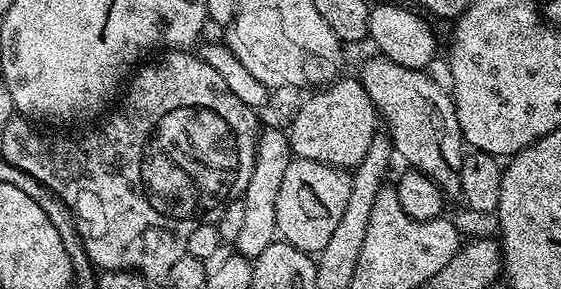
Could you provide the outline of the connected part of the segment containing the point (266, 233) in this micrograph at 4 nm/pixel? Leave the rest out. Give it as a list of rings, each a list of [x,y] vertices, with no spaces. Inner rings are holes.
[[[283,128],[268,129],[259,134],[256,139],[256,158],[254,171],[250,175],[250,183],[246,183],[242,200],[244,215],[242,228],[234,249],[239,256],[254,259],[270,247],[270,243],[277,236],[276,232],[276,204],[278,191],[282,188],[282,179],[286,175],[286,167],[294,160],[292,148],[288,145],[288,135]]]

